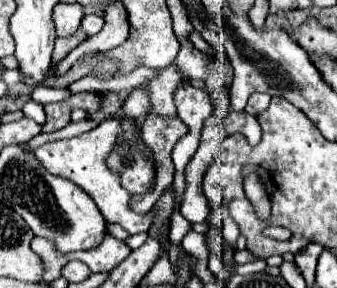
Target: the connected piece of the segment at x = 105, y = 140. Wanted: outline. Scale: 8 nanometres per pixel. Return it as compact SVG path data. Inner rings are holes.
M104 120L98 128L94 128L92 132L80 134L76 138L68 138L68 140L56 140L56 142L48 142L40 148L36 148L34 156L36 160L54 176L62 176L68 178L70 182L74 182L76 186L80 186L98 206L98 210L102 212L104 220L110 224L120 224L128 234L140 234L140 232L148 232L150 224L152 224L152 216L154 216L154 208L148 210L146 214L136 214L130 206L130 200L134 194L130 194L128 190L124 190L120 186L120 174L110 170L110 166L106 164L106 158L118 148L122 146L126 140L120 138L124 136L124 130L120 126L120 122L112 120Z

